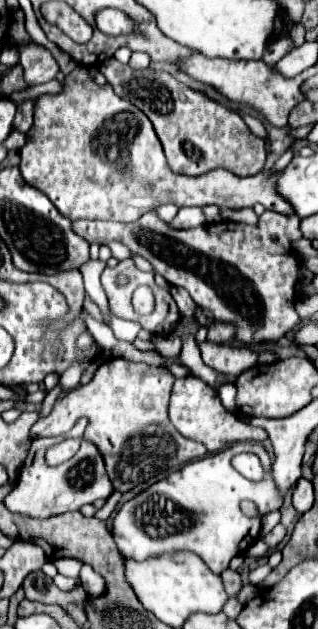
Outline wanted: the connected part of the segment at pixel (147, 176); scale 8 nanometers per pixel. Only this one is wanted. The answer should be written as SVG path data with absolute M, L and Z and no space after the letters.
M104 86L104 92L94 92L94 94L44 94L36 100L34 104L34 124L32 128L28 130L28 140L26 144L20 148L20 172L22 172L22 178L32 184L34 188L38 188L40 192L44 192L50 202L58 208L58 212L70 220L76 220L76 218L96 218L96 220L120 220L120 222L134 222L138 220L142 214L146 214L148 210L160 206L160 204L176 204L178 208L180 206L208 206L208 204L216 204L220 208L232 208L232 210L240 210L240 208L252 208L256 202L260 202L266 210L276 210L276 212L282 212L282 214L294 214L294 210L290 208L290 204L286 204L282 200L282 196L278 196L274 192L274 178L278 176L272 176L268 178L266 172L260 172L256 176L250 176L250 178L240 178L240 176L234 176L232 172L228 170L212 170L208 174L204 174L202 178L192 178L192 176L182 176L182 174L174 174L170 170L170 166L166 164L166 158L164 158L164 152L162 152L162 144L154 132L154 126L150 124L148 116L144 112L140 112L138 108L134 108L134 104L130 104L128 100L120 98L118 94L114 94L110 90L110 86Z

